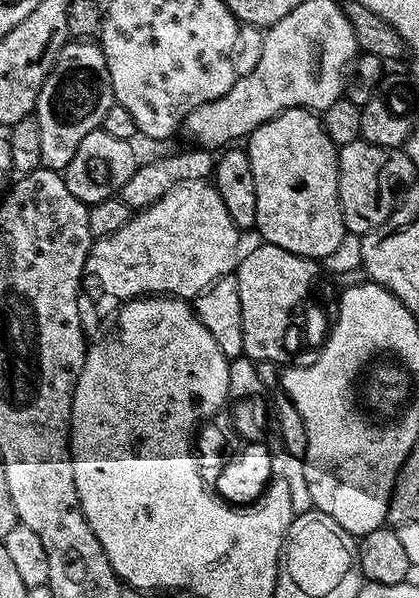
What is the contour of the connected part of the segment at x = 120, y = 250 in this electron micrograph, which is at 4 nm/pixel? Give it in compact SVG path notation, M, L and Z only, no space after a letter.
M208 181L184 182L167 192L155 204L146 210L138 210L133 219L119 232L106 238L99 238L89 247L89 255L83 268L81 288L77 295L79 316L85 320L93 310L93 274L97 282L113 298L128 300L131 298L144 298L146 296L172 296L192 300L199 292L203 292L215 280L224 274L236 271L239 261L237 249L241 246L242 231L231 220L231 212L223 205L223 196L219 196L216 185Z

